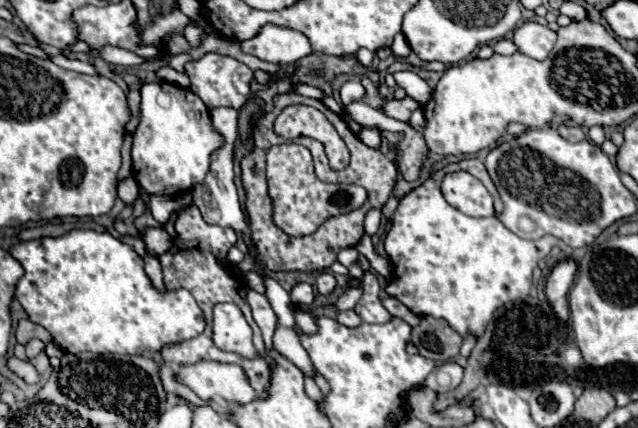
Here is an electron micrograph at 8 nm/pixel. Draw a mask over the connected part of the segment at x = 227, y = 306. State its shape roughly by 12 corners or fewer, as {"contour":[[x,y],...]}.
{"contour":[[232,303],[214,307],[214,345],[258,357],[252,329]]}

